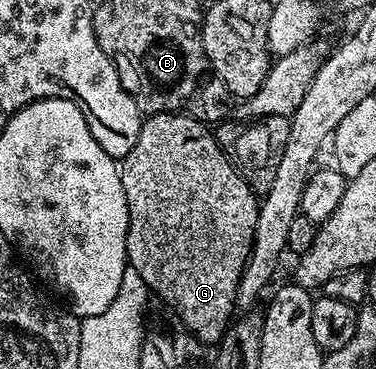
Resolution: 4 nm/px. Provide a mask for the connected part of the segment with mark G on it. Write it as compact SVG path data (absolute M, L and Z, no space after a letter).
M153 113L145 116L140 123L138 143L134 143L134 147L130 147L130 151L119 162L119 166L122 191L126 191L126 203L128 204L126 251L130 268L138 271L138 275L142 275L142 279L155 296L157 293L162 300L172 304L172 309L180 316L181 323L198 340L219 342L220 338L224 336L224 332L230 327L230 322L233 320L232 312L237 312L238 309L236 304L238 283L242 279L244 264L248 262L248 256L254 243L254 227L258 223L258 211L260 210L258 194L249 187L244 176L236 170L231 159L224 154L224 150L216 141L215 132L205 122L196 117L190 117L187 113Z

